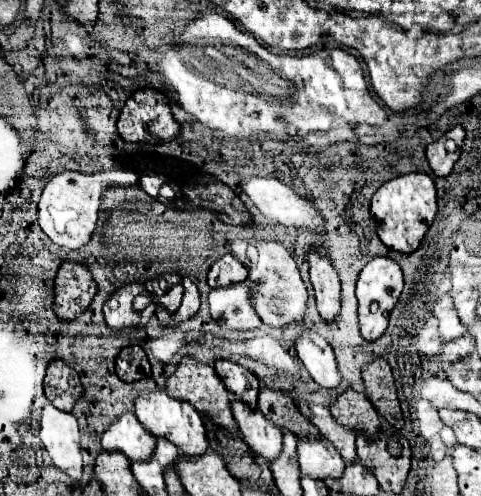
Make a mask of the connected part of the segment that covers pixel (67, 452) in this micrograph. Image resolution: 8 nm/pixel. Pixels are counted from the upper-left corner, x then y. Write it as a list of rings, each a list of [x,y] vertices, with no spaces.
[[[52,404],[42,410],[40,438],[48,450],[56,468],[74,480],[82,476],[82,450],[80,450],[80,430],[74,414],[62,412]]]

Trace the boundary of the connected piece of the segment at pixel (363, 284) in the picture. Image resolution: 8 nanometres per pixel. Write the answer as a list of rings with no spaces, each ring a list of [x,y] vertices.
[[[384,256],[374,258],[372,262],[368,262],[360,276],[358,276],[358,284],[356,284],[356,298],[358,298],[358,320],[360,320],[360,334],[364,340],[374,342],[378,340],[378,336],[384,334],[386,326],[388,326],[388,318],[392,308],[396,306],[400,292],[402,292],[404,280],[402,280],[402,270],[400,266]]]

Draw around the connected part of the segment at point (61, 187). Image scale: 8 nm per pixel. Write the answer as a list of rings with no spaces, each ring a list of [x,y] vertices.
[[[108,170],[98,174],[80,174],[80,172],[56,174],[46,184],[42,198],[38,202],[38,224],[54,244],[72,248],[72,250],[82,248],[84,244],[88,244],[96,228],[102,192],[110,186],[130,186],[136,182],[138,182],[138,176],[126,170]]]

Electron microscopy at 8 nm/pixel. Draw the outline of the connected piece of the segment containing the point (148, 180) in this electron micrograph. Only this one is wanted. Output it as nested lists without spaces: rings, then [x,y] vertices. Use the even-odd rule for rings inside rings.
[[[144,174],[140,176],[140,186],[152,196],[152,198],[158,198],[158,200],[164,200],[162,194],[160,194],[160,188],[168,184],[166,180],[162,180],[162,176],[154,176],[154,174]]]

